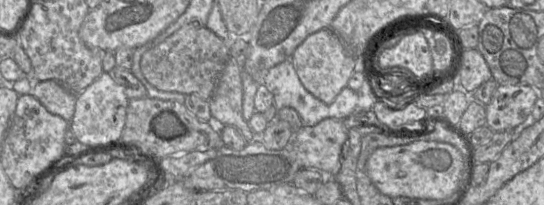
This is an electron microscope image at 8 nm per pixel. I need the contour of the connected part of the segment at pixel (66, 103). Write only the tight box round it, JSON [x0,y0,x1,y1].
[31,80,77,121]

